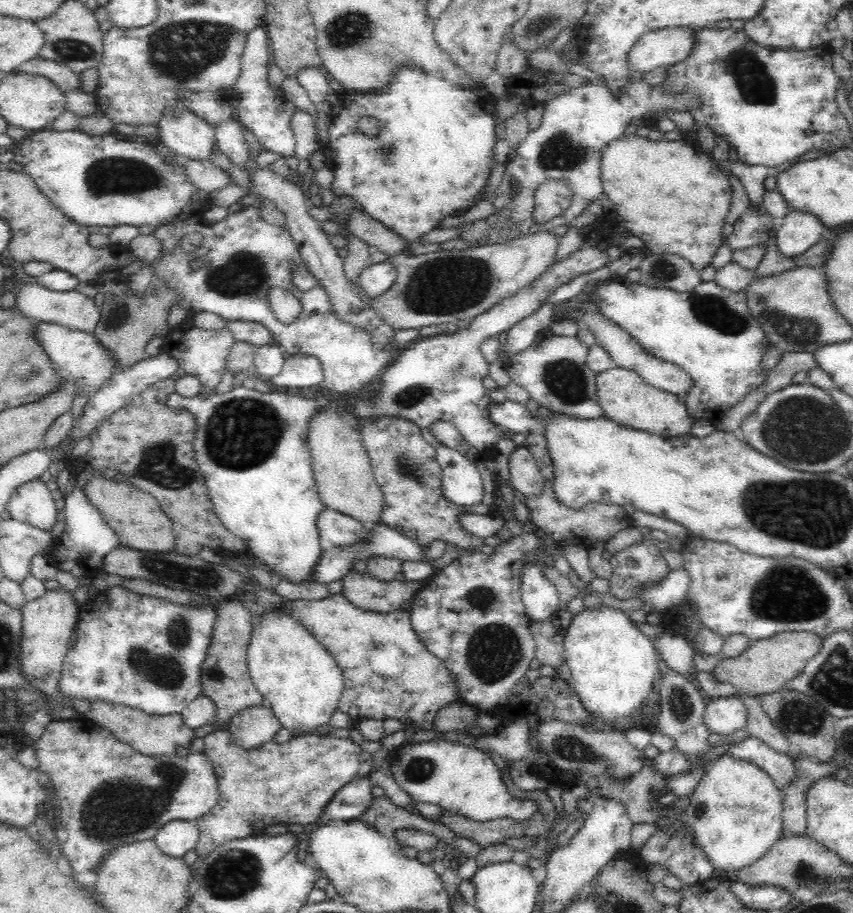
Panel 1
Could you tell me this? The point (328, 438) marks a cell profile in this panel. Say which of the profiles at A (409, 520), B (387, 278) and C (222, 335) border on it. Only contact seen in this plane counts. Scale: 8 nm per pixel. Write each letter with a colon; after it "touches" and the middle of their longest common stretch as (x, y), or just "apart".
A: touches (372, 473)
B: apart
C: apart

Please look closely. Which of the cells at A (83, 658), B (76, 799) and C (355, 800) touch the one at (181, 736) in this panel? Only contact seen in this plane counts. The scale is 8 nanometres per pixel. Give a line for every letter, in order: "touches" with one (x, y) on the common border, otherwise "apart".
A: touches (135, 707)
B: touches (129, 744)
C: apart

